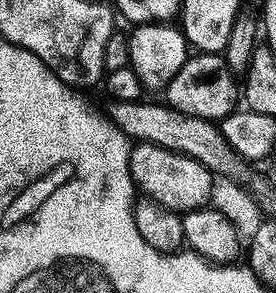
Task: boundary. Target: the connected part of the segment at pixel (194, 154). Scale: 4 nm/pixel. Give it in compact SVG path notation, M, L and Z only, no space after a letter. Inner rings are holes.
M115 99L109 104L111 107L110 111L108 110L108 118L131 141L151 143L186 155L198 161L200 165L206 166L215 176L240 176L244 167L243 160L230 149L221 130L213 122L196 116L186 116L170 106L159 103L145 103L145 101L133 103Z

